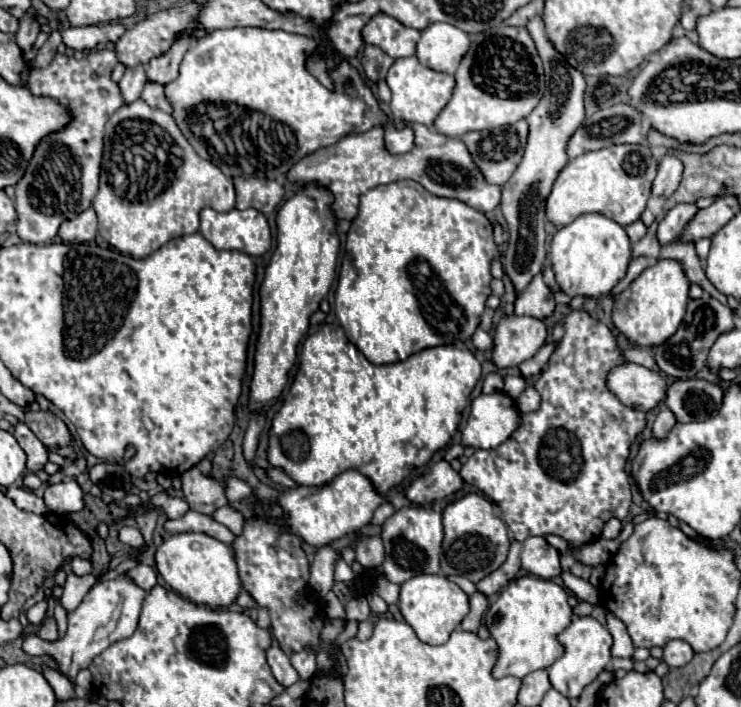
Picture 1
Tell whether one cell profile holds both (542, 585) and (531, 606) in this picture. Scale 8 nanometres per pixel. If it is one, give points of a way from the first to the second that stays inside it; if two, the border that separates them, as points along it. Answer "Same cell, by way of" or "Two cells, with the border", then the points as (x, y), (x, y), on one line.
Same cell, by way of (532, 607)

